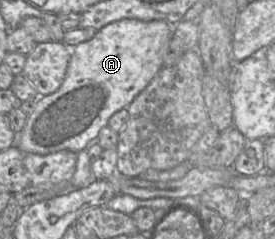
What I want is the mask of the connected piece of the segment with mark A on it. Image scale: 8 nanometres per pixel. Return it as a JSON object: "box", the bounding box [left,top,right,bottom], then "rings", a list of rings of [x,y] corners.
{"box":[16,18,173,154],"rings":[[[124,18],[107,24],[103,28],[97,30],[96,34],[87,41],[81,42],[71,48],[71,56],[68,64],[67,72],[63,83],[57,91],[46,96],[39,96],[34,111],[28,116],[26,124],[20,133],[17,133],[16,144],[24,153],[32,152],[37,154],[50,154],[61,150],[70,150],[78,153],[82,149],[96,141],[100,130],[108,124],[110,117],[122,108],[127,108],[136,96],[142,92],[155,75],[163,68],[163,55],[167,49],[168,42],[172,37],[173,25],[164,20],[142,21],[133,18]]]}

